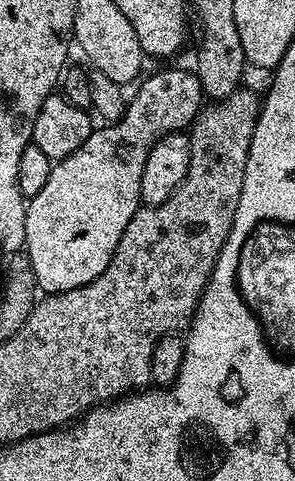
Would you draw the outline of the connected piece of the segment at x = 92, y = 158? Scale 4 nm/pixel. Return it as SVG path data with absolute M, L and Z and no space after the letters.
M166 69L163 73L152 74L146 82L144 81L145 80L137 86L137 88L139 87L138 97L131 96L129 98L122 118L113 123L103 124L101 126L103 129L95 128L88 135L88 139L85 143L83 143L77 151L72 155L68 155L62 161L53 162L50 167L50 174L48 175L48 183L44 183L44 188L42 188L36 196L27 200L26 244L24 246L24 251L32 259L32 271L38 280L38 289L45 291L47 294L63 293L64 291L72 291L76 287L84 287L88 283L92 283L96 280L104 271L104 267L108 267L108 263L112 259L112 255L120 243L120 235L124 235L124 227L128 227L128 223L132 223L132 215L136 215L136 211L142 205L140 179L144 175L144 163L148 163L148 151L152 151L152 147L164 135L189 130L190 126L194 124L194 120L197 119L198 114L201 113L204 108L204 94L197 72L190 71L190 73L181 73L178 69Z

